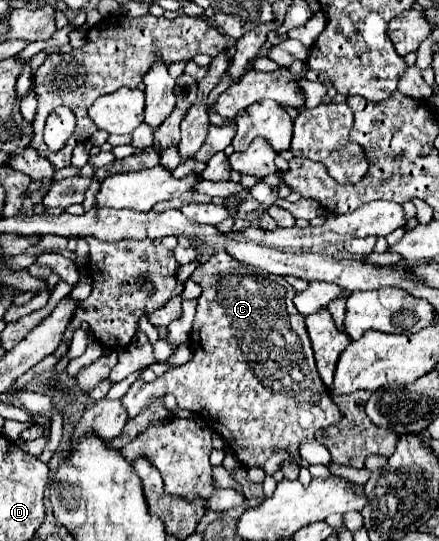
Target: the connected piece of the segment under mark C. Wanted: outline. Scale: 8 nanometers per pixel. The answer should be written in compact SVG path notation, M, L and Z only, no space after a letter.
M215 252L191 274L191 278L203 288L189 336L193 358L187 364L157 376L153 382L143 382L137 378L121 398L121 404L125 404L129 418L135 418L149 406L149 400L173 394L179 408L201 414L211 430L227 440L227 446L243 468L263 468L271 454L285 450L289 454L289 462L283 464L281 470L285 476L297 478L301 462L299 446L307 440L313 440L317 430L337 424L341 420L341 412L317 374L311 342L303 322L305 316L301 316L293 306L295 290L281 276L241 264L227 252Z

